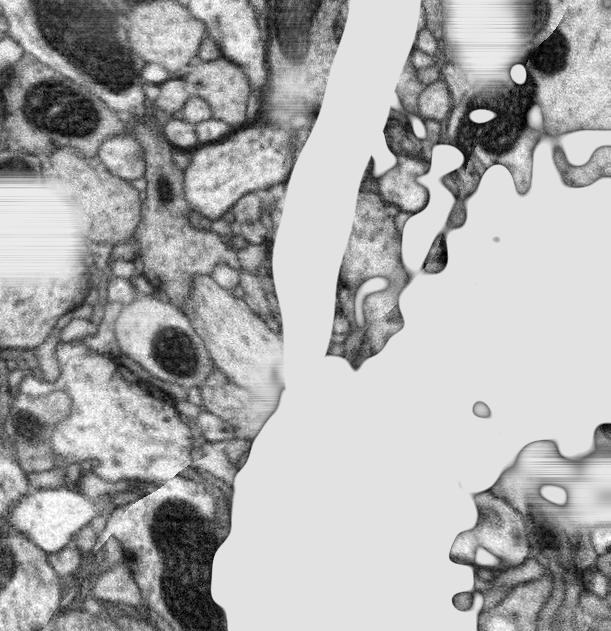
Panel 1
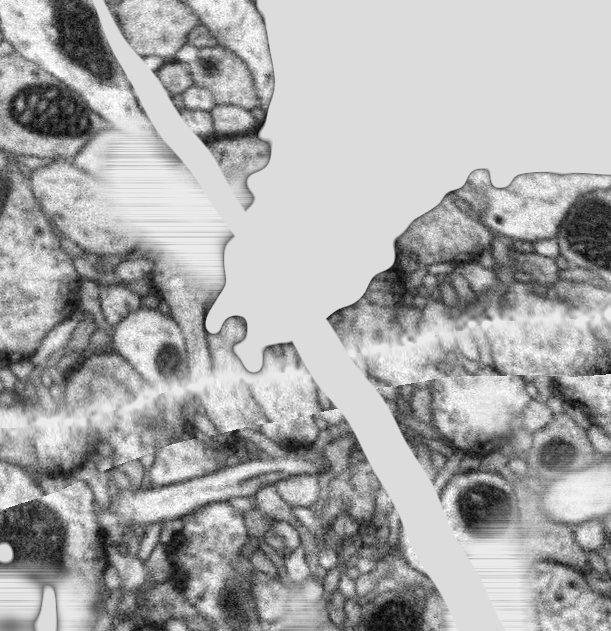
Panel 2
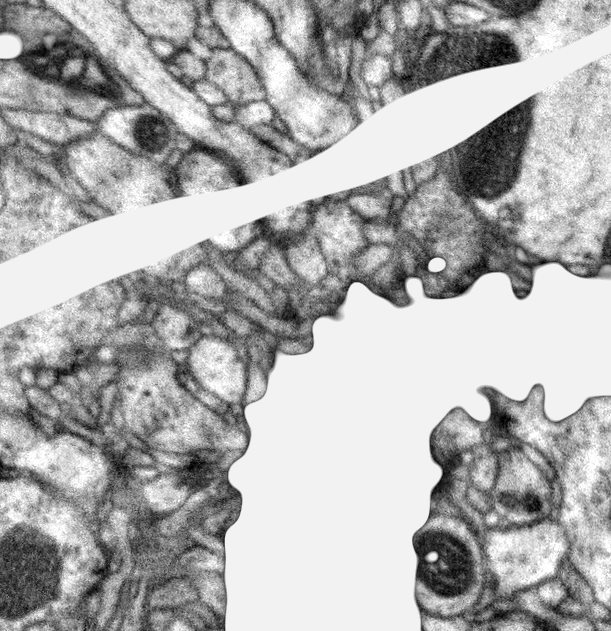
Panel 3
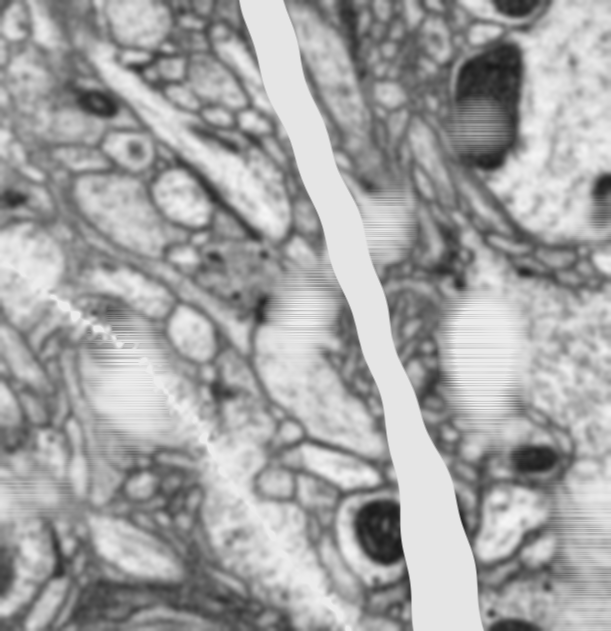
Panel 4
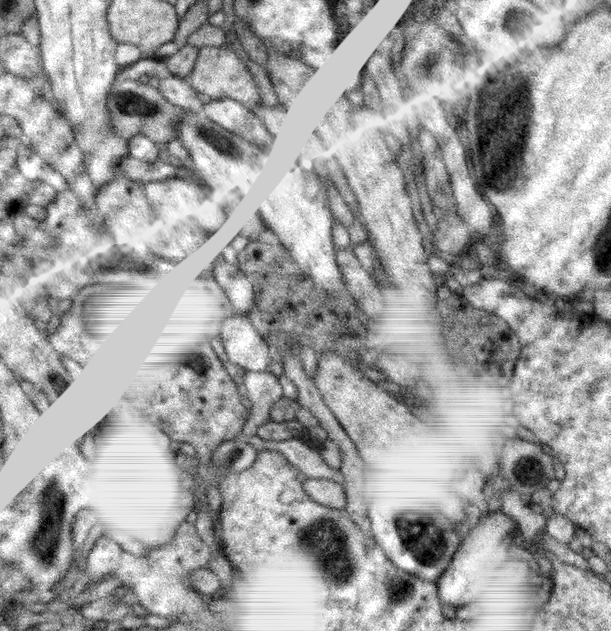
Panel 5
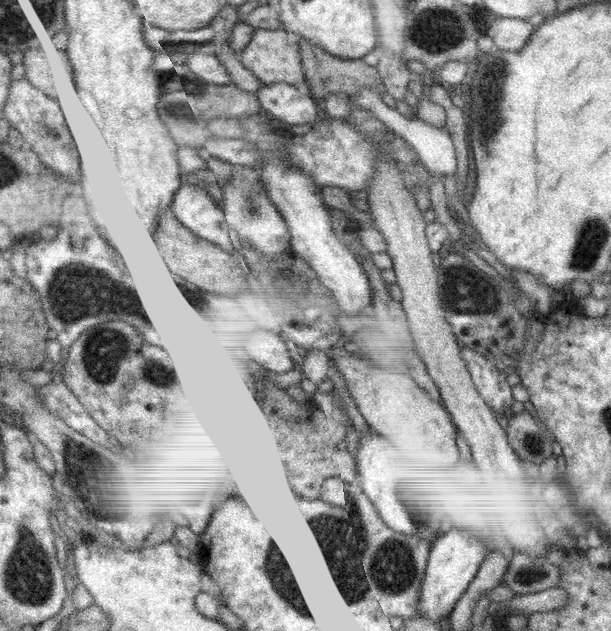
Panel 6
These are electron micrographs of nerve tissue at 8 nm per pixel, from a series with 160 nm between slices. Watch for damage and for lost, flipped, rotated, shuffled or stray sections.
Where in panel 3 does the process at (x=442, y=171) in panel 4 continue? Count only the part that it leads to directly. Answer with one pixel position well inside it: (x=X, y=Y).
(x=424, y=168)

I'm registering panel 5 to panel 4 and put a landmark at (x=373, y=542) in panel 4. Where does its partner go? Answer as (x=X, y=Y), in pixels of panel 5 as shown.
(x=424, y=545)

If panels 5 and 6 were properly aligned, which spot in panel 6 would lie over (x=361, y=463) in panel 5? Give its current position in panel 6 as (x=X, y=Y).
(x=362, y=428)

